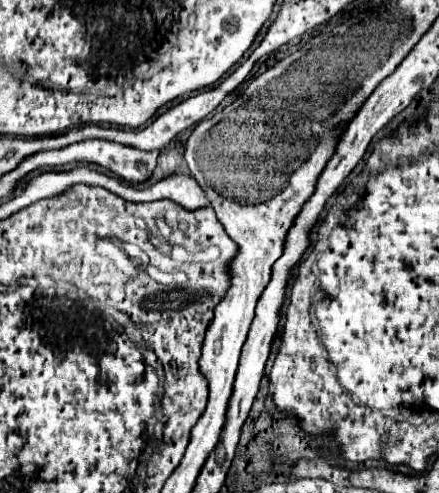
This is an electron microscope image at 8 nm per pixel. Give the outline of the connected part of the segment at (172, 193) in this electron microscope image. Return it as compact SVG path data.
M175 175L175 181L157 181L151 187L147 187L147 201L157 199L171 199L185 209L199 209L207 207L209 201L197 181L191 175Z

